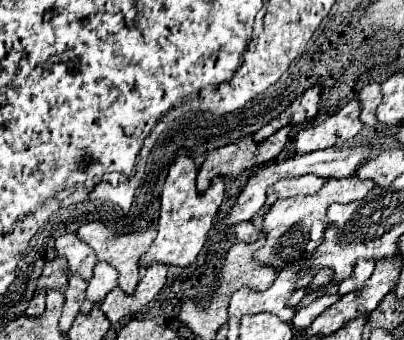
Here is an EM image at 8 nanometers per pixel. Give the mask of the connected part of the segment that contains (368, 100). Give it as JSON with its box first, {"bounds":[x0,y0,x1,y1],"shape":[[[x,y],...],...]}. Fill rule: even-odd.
{"bounds":[360,83,382,125],"shape":[[[370,83],[366,85],[360,93],[360,101],[362,101],[362,123],[364,125],[376,125],[378,119],[376,119],[376,107],[380,105],[382,101],[382,89],[378,83]]]}

